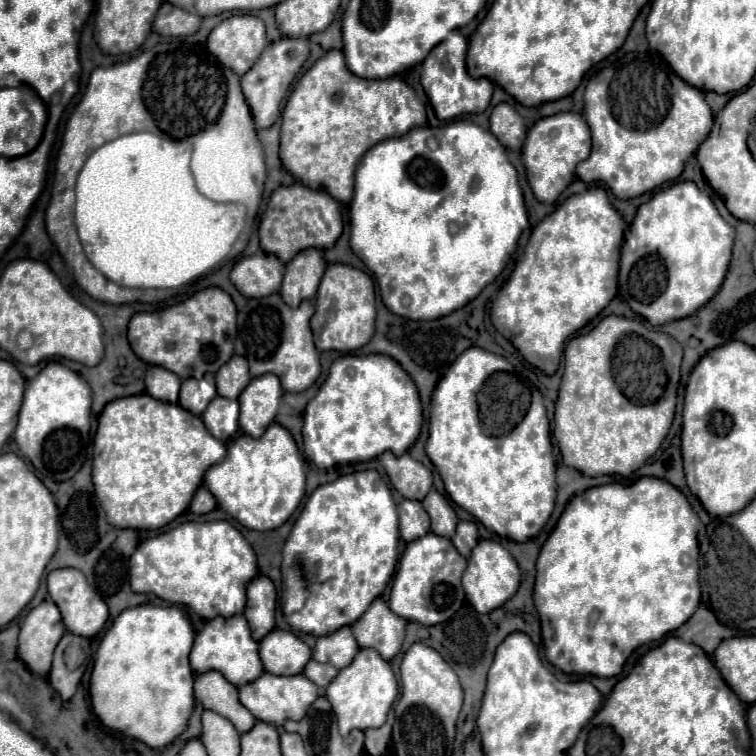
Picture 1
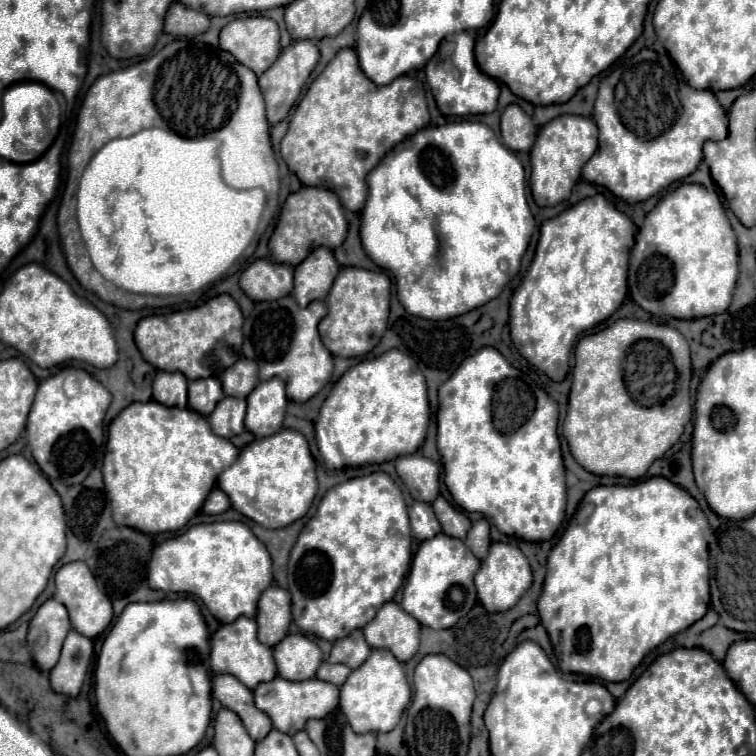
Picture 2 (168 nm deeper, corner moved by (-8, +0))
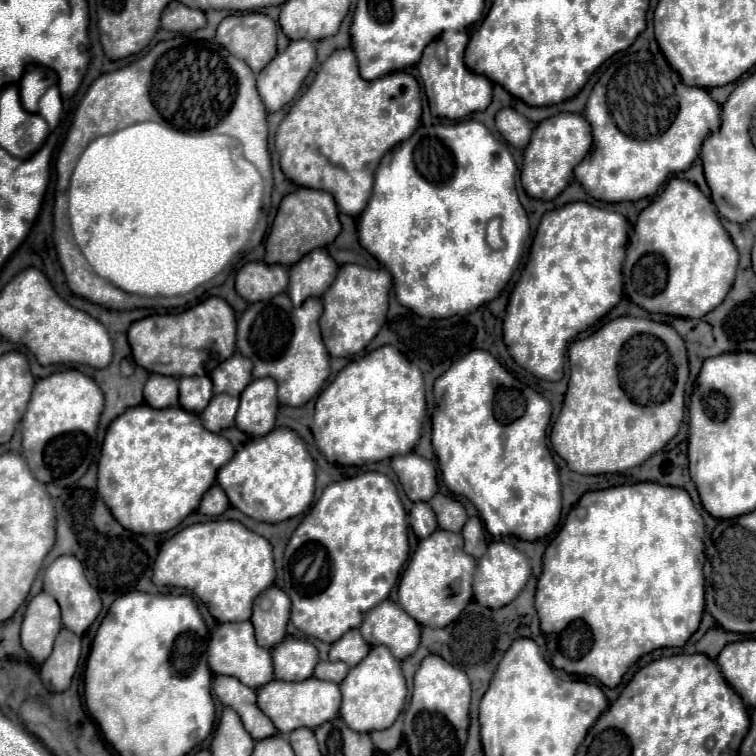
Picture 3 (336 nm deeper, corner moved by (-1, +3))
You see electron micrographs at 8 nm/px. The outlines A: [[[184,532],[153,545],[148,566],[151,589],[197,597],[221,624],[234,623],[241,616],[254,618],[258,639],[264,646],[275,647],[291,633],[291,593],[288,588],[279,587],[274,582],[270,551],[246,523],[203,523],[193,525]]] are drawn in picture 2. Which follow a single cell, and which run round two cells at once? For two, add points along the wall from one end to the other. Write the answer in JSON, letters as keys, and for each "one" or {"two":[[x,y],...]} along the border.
{"A":{"two":[[274,583],[259,596],[254,618]]}}

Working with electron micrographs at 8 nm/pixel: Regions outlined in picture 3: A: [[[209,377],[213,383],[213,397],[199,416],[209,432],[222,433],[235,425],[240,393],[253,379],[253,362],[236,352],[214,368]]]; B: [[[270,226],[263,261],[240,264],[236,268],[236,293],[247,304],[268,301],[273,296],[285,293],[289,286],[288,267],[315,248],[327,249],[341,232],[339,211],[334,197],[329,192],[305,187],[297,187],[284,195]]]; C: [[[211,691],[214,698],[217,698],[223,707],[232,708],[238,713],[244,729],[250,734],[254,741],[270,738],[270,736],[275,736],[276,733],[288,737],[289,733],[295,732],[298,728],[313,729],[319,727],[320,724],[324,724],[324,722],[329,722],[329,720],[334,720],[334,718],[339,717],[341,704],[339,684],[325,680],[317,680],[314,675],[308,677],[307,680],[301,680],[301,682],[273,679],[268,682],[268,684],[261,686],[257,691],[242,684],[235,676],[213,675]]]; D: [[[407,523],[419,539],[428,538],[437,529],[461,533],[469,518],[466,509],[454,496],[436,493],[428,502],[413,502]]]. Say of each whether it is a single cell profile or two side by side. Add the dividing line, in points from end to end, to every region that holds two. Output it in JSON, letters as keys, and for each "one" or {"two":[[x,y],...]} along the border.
{"A":{"two":[[213,395],[226,392],[229,395],[238,397]]},"B":{"two":[[262,261],[269,264],[280,263],[287,268]]},"C":{"two":[[256,691],[257,707],[267,717],[277,732]]},"D":{"two":[[428,502],[434,515],[439,528]]}}

